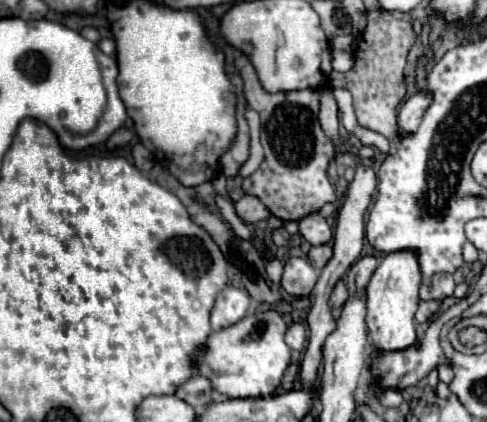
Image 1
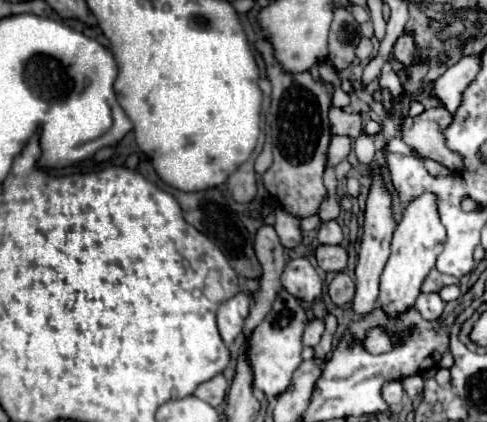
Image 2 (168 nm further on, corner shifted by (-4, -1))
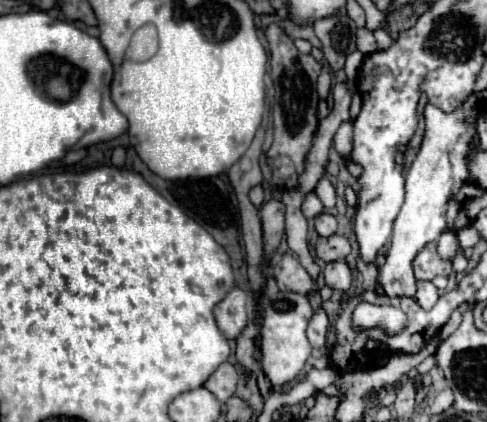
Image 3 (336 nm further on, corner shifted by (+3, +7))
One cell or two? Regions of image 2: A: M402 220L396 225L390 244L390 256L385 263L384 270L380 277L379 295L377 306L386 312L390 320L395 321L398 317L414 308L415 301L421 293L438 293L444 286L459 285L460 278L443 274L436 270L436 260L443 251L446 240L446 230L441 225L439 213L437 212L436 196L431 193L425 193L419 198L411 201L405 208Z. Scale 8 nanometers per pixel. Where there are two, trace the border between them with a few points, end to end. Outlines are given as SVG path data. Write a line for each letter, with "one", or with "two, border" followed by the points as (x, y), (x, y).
A: two, border (435, 268), (424, 278), (420, 287), (422, 292)

